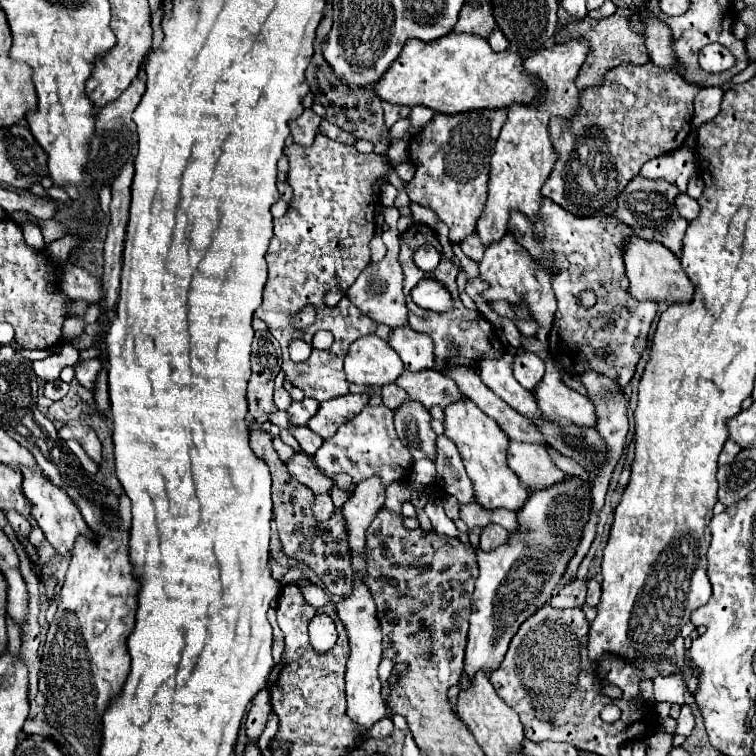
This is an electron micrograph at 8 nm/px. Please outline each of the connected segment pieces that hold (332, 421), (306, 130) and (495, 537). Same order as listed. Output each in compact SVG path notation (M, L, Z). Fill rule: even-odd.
M345 394L325 400L319 406L317 414L307 422L307 426L313 432L317 432L321 438L329 438L343 422L357 416L367 402L369 402L369 394Z
M307 108L297 120L293 120L289 126L291 126L291 136L297 144L303 144L303 146L309 146L319 130L319 124L321 124L321 116L317 116L311 108Z
M491 522L491 524L487 524L487 526L481 530L479 548L481 548L483 552L491 552L491 550L495 550L497 546L505 544L507 538L509 538L509 532L507 532L503 526Z

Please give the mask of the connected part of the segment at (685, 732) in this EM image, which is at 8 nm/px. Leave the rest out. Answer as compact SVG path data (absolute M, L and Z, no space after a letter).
M681 706L681 714L677 718L677 728L675 728L675 734L681 734L681 736L689 736L691 730L695 726L695 718L691 714L691 708L689 706Z

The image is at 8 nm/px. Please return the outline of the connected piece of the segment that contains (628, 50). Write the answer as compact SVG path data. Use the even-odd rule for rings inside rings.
M617 8L617 12L605 20L593 20L589 16L583 20L573 20L555 36L555 42L569 42L569 40L581 40L581 38L589 42L589 56L577 76L579 88L599 84L603 80L603 74L609 68L619 66L623 62L631 62L631 64L645 64L647 62L647 50L645 50L643 36L635 34L631 30L631 10L629 8Z

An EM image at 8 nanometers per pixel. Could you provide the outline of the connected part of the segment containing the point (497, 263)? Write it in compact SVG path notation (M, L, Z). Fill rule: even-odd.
M507 232L499 242L493 242L493 246L489 246L485 250L483 260L479 262L479 272L489 282L489 288L481 296L487 302L507 300L509 304L519 304L519 300L525 300L529 304L533 320L537 320L541 326L535 338L539 342L547 344L549 342L549 330L553 324L555 306L557 306L555 294L551 290L551 268L539 266L539 262L535 262L531 258L531 254L527 254L527 250L523 250L523 246L519 246L513 240L513 234Z

